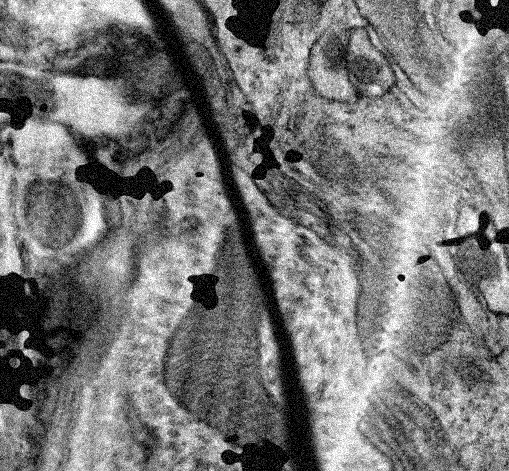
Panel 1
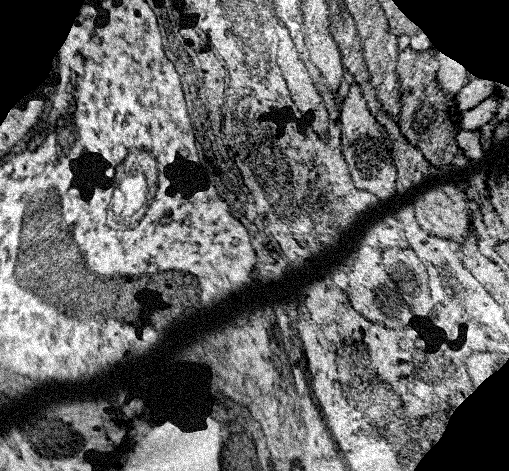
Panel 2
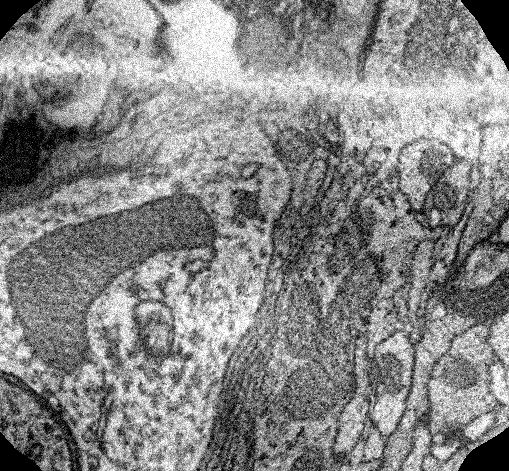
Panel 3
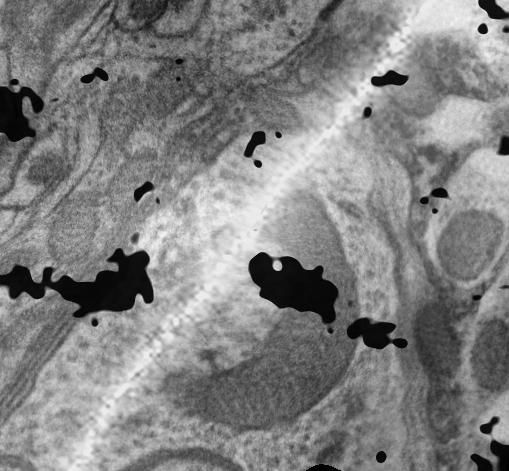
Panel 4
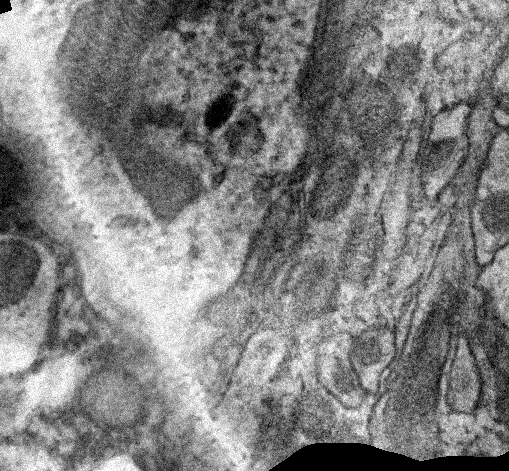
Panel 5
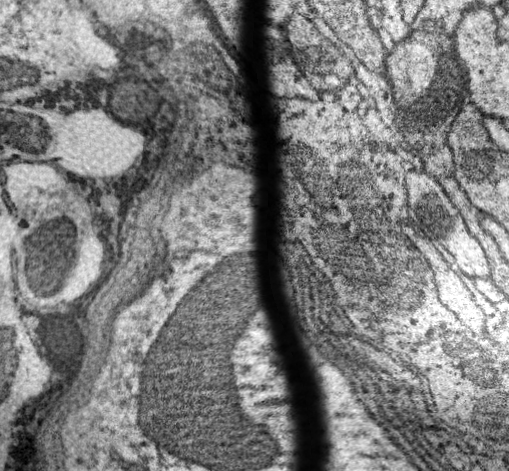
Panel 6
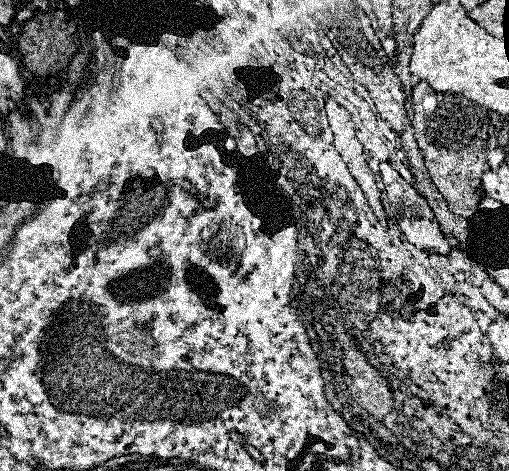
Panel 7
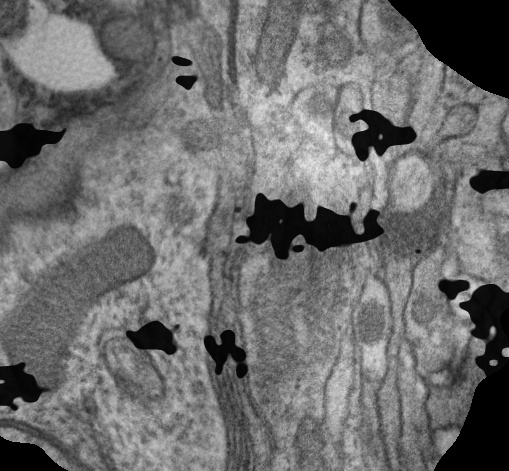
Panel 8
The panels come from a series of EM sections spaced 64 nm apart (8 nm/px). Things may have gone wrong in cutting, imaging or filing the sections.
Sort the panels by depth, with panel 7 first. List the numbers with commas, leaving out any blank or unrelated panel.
7, 5, 4, 1, 3, 6, 8, 2

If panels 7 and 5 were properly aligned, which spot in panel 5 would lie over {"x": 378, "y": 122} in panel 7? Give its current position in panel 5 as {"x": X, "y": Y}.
{"x": 436, "y": 238}

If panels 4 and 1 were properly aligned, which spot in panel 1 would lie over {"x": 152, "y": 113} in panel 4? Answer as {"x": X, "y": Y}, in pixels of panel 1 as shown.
{"x": 344, "y": 178}

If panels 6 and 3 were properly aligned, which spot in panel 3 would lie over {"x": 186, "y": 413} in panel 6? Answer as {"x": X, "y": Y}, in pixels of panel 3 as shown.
{"x": 50, "y": 287}

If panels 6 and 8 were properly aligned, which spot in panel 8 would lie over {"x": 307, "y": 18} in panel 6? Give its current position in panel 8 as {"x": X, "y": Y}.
{"x": 361, "y": 90}

